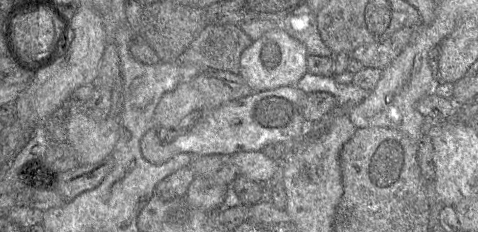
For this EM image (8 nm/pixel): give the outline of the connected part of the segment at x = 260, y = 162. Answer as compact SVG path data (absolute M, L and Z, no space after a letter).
M262 151L239 152L230 156L236 167L237 176L242 175L255 182L265 182L274 177L279 162L263 154Z

